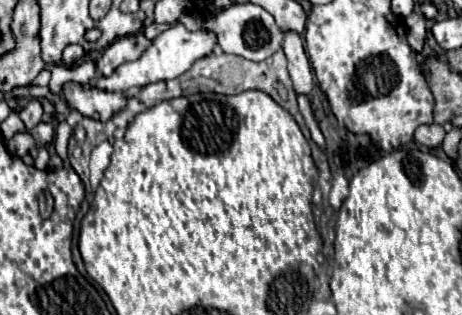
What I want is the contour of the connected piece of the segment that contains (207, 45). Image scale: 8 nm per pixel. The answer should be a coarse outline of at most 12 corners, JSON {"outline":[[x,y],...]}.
{"outline":[[178,21],[96,87],[128,91],[176,79],[208,55],[212,31]]}

